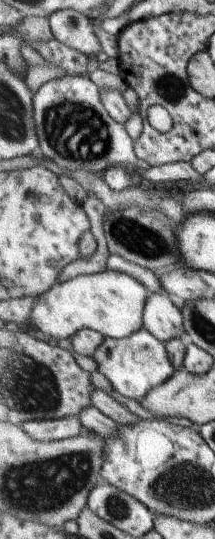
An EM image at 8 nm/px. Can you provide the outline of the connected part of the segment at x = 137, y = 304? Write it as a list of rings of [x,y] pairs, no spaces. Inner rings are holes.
[[[105,270],[94,274],[85,274],[69,279],[66,282],[61,282],[60,284],[57,283],[47,293],[38,296],[35,298],[35,301],[31,301],[32,319],[28,325],[32,324],[35,329],[41,331],[42,333],[46,333],[47,336],[56,338],[57,340],[73,337],[73,335],[75,335],[77,331],[81,331],[81,329],[93,329],[101,332],[104,338],[113,338],[118,340],[125,339],[131,337],[135,332],[138,332],[144,327],[144,311],[152,293],[153,292],[142,281],[139,281],[134,275],[129,275],[129,273],[123,273],[115,270]]]

